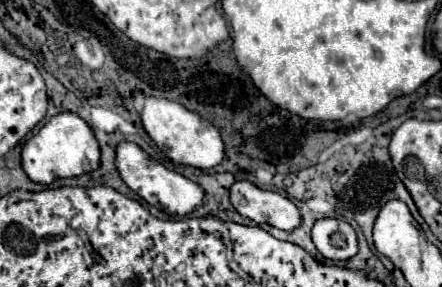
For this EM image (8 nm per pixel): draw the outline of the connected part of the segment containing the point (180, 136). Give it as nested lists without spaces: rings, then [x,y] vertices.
[[[146,97],[142,111],[142,125],[150,135],[150,139],[160,147],[160,151],[174,163],[190,165],[196,169],[212,169],[220,165],[224,159],[224,143],[216,127],[176,101]]]

